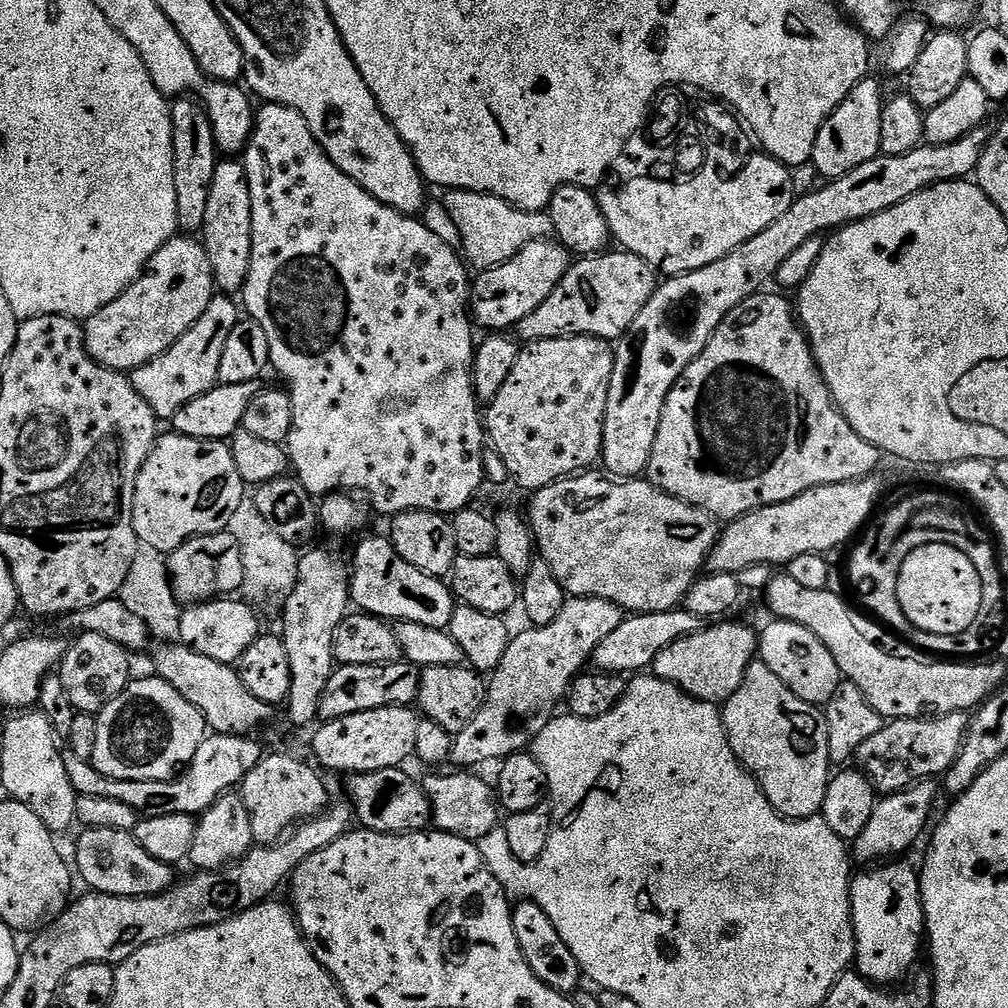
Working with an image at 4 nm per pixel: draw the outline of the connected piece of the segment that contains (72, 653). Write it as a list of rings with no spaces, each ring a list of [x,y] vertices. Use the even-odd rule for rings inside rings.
[[[81,632],[73,640],[76,641],[67,645],[64,658],[58,665],[58,675],[77,713],[99,714],[130,683],[133,675],[132,664],[128,661],[130,653],[118,646],[118,642],[102,638],[102,634]]]

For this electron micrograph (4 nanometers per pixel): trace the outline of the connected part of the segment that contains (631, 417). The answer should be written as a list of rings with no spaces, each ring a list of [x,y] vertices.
[[[984,126],[976,128],[958,138],[958,142],[925,143],[910,150],[910,154],[876,156],[840,180],[825,183],[825,188],[820,186],[805,196],[797,196],[778,222],[750,238],[750,242],[738,250],[726,254],[726,258],[718,258],[718,262],[710,262],[710,266],[702,266],[702,270],[669,276],[657,283],[650,302],[642,306],[642,314],[634,318],[630,330],[620,337],[614,348],[614,374],[610,378],[600,451],[603,471],[617,481],[635,480],[647,473],[662,410],[678,378],[682,378],[690,362],[706,350],[726,314],[761,291],[767,285],[764,283],[775,277],[778,266],[782,266],[802,242],[835,233],[845,224],[898,206],[898,202],[918,194],[923,188],[971,177],[990,139],[989,129],[986,129]]]

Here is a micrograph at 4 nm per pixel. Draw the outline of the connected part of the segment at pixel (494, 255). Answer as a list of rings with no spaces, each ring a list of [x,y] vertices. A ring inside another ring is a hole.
[[[461,188],[445,191],[443,196],[444,208],[464,243],[463,259],[473,269],[497,268],[502,262],[514,258],[514,254],[518,254],[530,242],[546,240],[553,235],[552,220],[547,211],[527,212],[502,198],[483,196],[480,192],[467,192]]]

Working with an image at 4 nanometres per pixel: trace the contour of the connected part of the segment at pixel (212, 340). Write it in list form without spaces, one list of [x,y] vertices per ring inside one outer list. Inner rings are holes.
[[[228,294],[213,295],[210,306],[206,306],[206,314],[202,314],[202,318],[198,318],[198,322],[194,322],[194,326],[190,326],[190,330],[186,330],[186,334],[182,334],[182,338],[178,338],[178,342],[174,342],[174,346],[170,346],[168,352],[162,353],[158,358],[146,362],[146,366],[138,366],[131,372],[130,379],[134,390],[142,398],[146,398],[150,410],[154,410],[154,414],[161,421],[171,421],[172,417],[178,414],[178,410],[186,406],[186,402],[194,402],[194,398],[216,387],[220,378],[218,366],[222,366],[222,350],[226,350],[226,338],[230,338],[234,326],[242,319],[241,309],[238,304],[236,309],[236,304],[232,300],[235,299]]]

